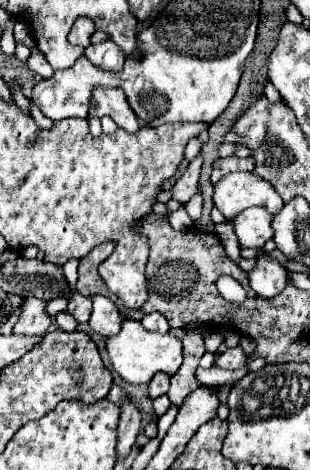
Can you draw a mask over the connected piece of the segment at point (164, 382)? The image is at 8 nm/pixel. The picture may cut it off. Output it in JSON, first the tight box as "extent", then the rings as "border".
{"extent":[149,372,169,398],"border":[[[157,372],[149,382],[149,396],[157,398],[161,394],[167,394],[167,390],[169,390],[169,374],[165,376],[165,372]]]}

